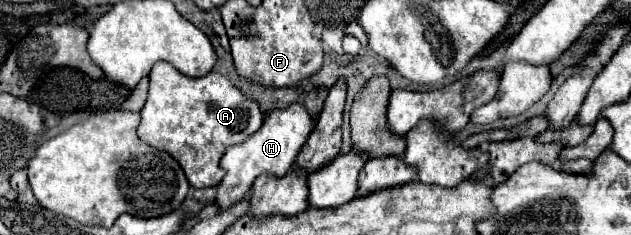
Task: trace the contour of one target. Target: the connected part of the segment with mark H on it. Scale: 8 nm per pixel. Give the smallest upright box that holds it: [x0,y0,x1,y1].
[216,104,314,210]

